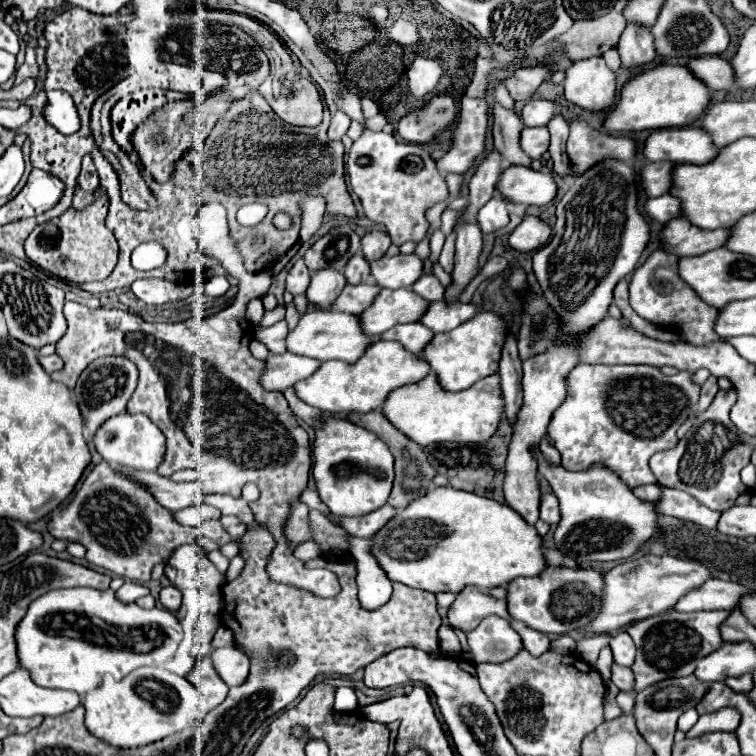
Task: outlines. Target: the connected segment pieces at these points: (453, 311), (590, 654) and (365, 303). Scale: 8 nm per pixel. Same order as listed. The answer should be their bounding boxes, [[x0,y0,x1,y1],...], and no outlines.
[[420,301,476,333],[575,634,612,666],[326,283,380,315]]

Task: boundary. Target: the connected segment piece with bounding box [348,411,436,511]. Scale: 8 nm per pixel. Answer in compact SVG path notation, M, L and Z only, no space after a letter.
M370 411L370 413L350 413L348 419L350 419L352 423L356 423L356 425L360 425L360 427L372 431L372 433L376 433L376 435L390 447L390 451L392 451L392 455L394 455L394 459L396 459L396 465L394 465L396 477L394 477L394 487L392 487L392 493L390 493L388 503L390 503L394 509L402 511L402 509L406 509L406 507L410 505L412 499L422 497L422 495L426 493L428 485L432 483L434 475L436 475L436 471L432 469L432 465L428 465L428 459L426 459L422 447L416 445L414 441L410 441L408 437L404 437L398 429L394 429L394 427L388 423L388 419L386 419L380 411Z

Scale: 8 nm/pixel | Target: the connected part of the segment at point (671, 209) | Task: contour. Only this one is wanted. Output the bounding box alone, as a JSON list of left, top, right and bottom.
[644,193,680,225]

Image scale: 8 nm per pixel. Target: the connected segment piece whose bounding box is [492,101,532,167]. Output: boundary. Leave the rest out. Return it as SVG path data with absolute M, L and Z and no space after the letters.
M498 101L492 105L494 113L494 147L502 153L504 165L530 165L530 157L520 149L520 131L522 131L522 121L520 117L512 111L502 107Z

